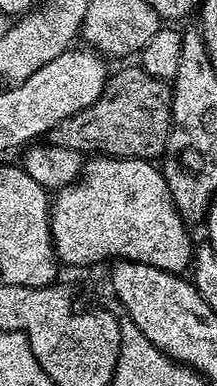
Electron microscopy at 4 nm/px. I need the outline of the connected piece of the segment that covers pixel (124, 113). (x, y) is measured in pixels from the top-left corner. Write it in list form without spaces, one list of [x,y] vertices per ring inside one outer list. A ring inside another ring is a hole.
[[[139,64],[112,75],[99,100],[55,124],[45,140],[50,146],[96,152],[115,158],[157,160],[164,155],[169,131],[173,129],[173,91],[163,78],[151,76]]]

